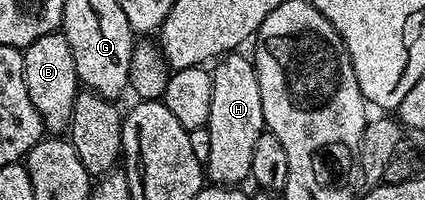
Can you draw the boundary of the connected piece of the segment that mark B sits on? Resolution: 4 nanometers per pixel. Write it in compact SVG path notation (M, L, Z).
M62 32L38 36L29 46L23 47L26 92L44 121L45 131L60 136L71 127L72 109L78 93L78 79L74 68L74 56L66 36Z

